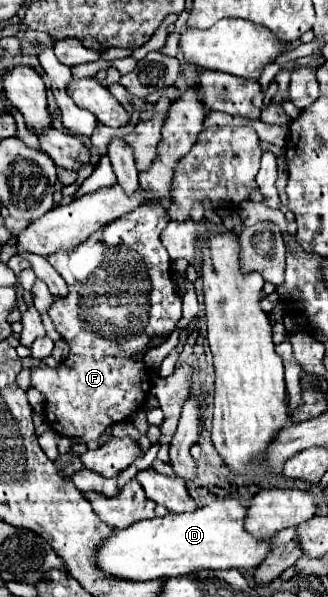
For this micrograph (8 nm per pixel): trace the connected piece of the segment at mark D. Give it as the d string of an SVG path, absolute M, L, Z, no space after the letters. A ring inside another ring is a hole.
M237 499L213 501L193 513L139 521L129 529L115 529L97 551L101 571L127 581L149 581L189 575L199 569L255 569L267 555L271 541L257 541L243 529L245 507Z

